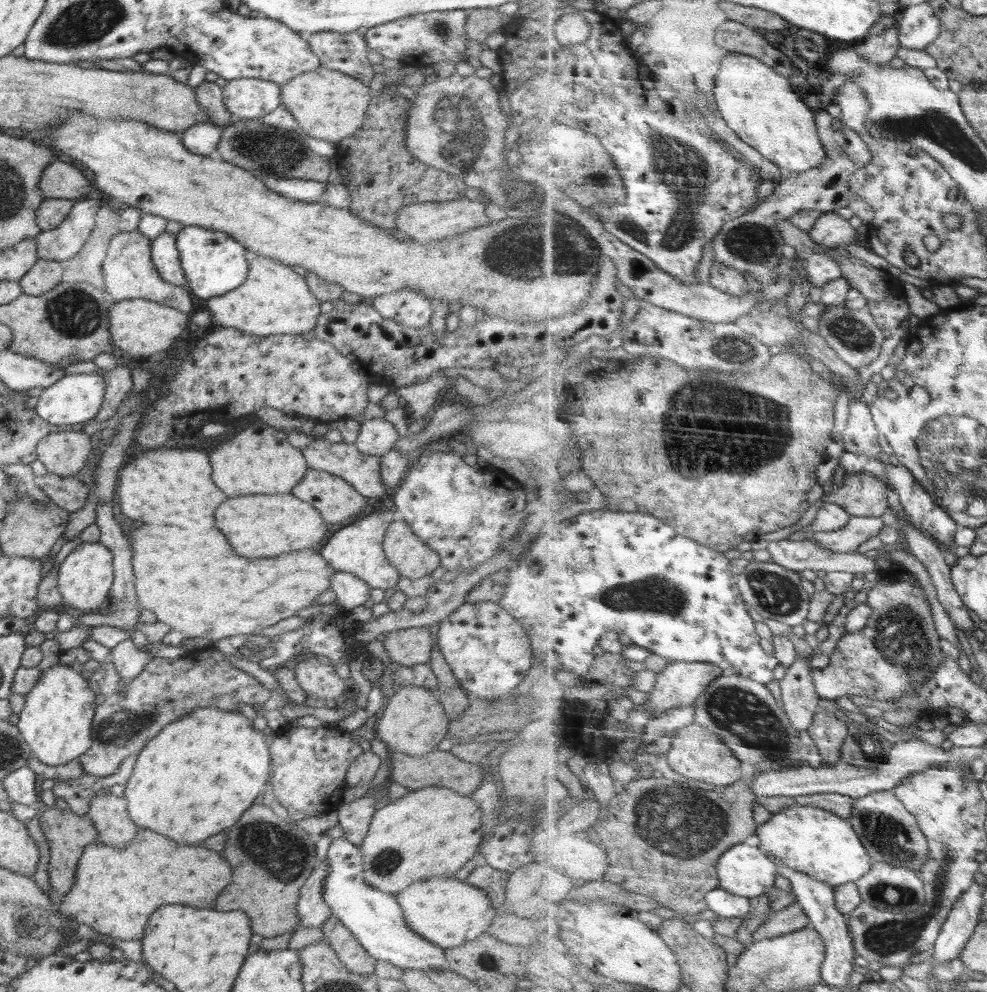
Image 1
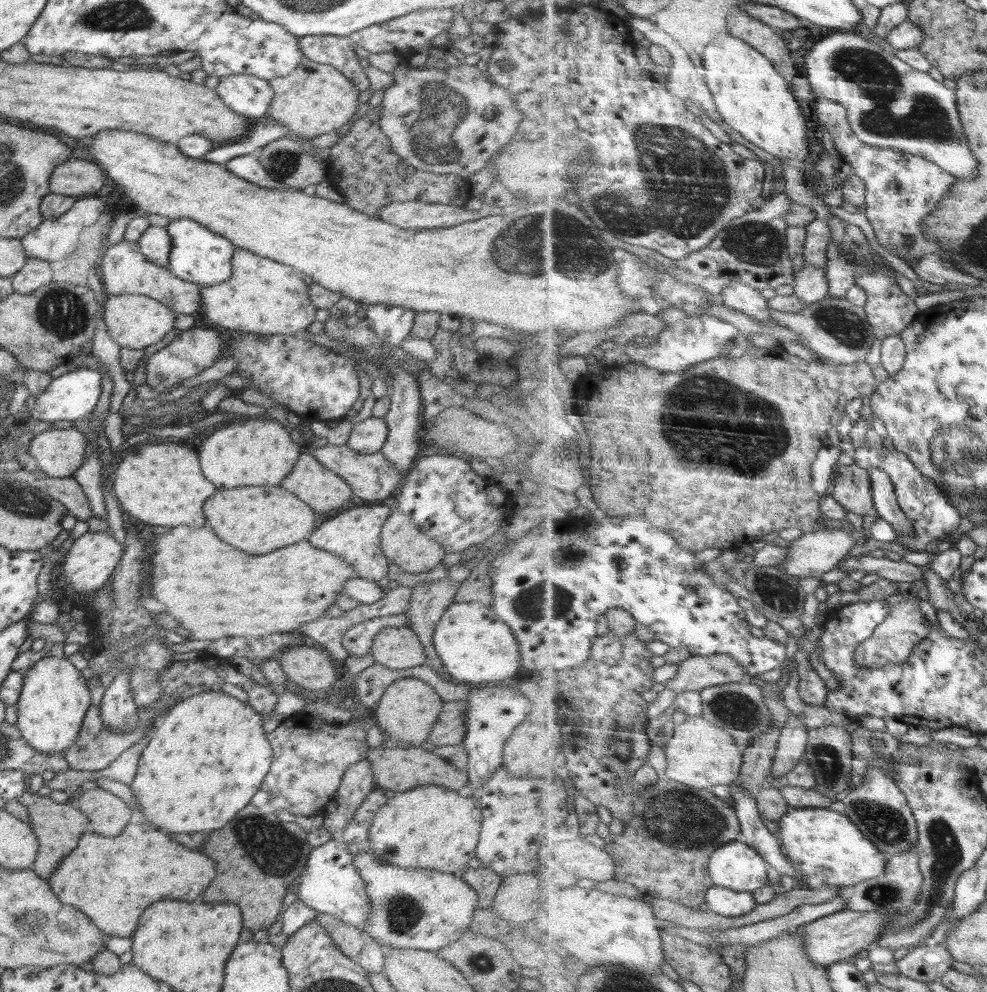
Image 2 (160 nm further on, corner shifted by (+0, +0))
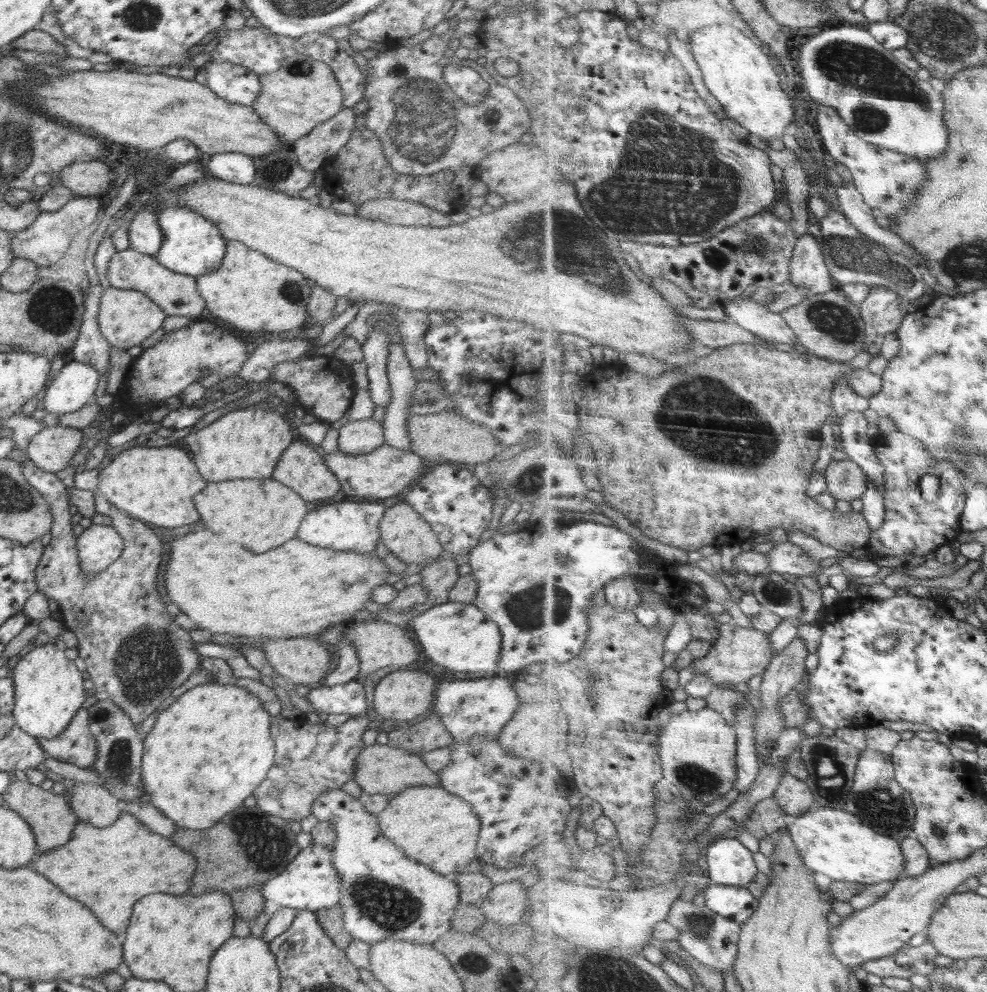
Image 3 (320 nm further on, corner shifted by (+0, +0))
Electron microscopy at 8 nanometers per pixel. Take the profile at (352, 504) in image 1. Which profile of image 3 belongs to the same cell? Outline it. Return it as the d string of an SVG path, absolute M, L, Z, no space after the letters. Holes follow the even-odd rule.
M292 442L286 450L282 451L276 466L274 467L272 478L289 486L306 502L319 502L336 498L342 490L342 486L335 474L326 466L323 457L318 455L320 449L311 444L302 442Z

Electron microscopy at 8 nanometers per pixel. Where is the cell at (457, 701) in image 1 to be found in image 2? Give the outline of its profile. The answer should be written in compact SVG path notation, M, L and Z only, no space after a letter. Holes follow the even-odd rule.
M444 577L437 581L423 582L412 588L409 607L405 613L411 623L411 629L418 634L424 652L426 652L426 666L430 666L442 676L451 678L445 671L440 657L432 641L434 627L438 624L442 613L454 605L453 598L457 593L457 585Z

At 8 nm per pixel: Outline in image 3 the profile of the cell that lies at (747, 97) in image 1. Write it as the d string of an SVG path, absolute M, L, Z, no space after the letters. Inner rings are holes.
M737 22L706 26L694 34L690 45L707 88L729 117L765 141L780 139L784 133L794 132L796 109L784 90L782 77L773 58L761 43L740 30Z

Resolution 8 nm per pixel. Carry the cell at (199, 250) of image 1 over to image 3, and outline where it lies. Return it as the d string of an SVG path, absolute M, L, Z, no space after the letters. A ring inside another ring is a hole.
M176 205L174 207L158 208L157 221L163 232L161 249L155 254L155 259L167 269L178 274L196 278L218 270L225 255L227 241L219 228L198 211L192 211Z

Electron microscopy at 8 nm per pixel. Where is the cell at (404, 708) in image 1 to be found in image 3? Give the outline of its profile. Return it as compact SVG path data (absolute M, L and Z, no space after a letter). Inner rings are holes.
M404 670L394 671L376 682L372 694L374 695L374 710L378 716L401 725L407 725L416 717L427 716L433 705L433 692L436 682L424 671Z

